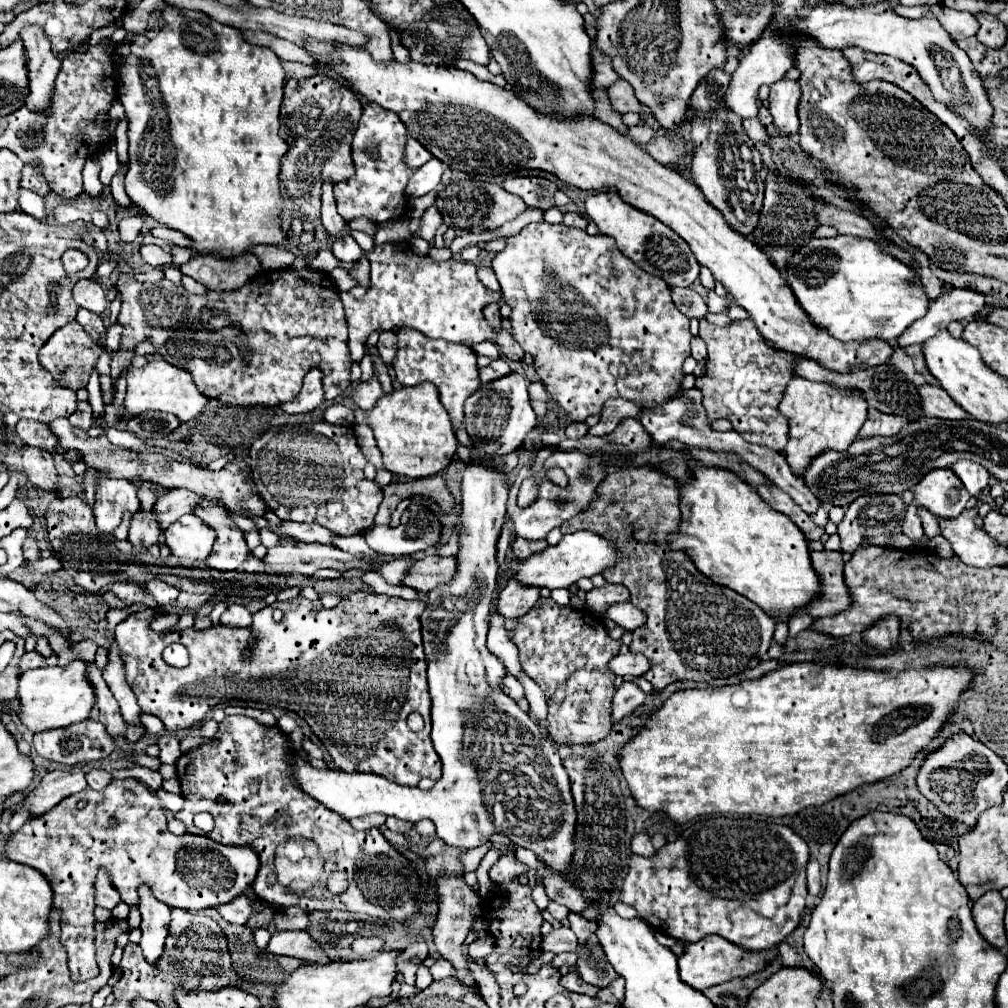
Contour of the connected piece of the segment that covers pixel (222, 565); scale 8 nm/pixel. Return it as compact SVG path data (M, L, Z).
M204 504L196 510L196 516L216 530L214 550L206 560L206 566L220 572L236 570L248 558L250 550L246 546L244 532L230 520L228 510L216 504Z

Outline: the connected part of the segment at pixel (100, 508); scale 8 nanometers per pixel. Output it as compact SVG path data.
M98 472L94 516L100 532L112 534L112 530L120 524L122 514L134 514L138 508L140 502L136 498L136 488L128 480L114 480L106 472Z

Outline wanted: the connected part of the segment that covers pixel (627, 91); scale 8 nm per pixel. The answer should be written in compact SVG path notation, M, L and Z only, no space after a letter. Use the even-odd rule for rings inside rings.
M616 80L610 88L608 88L608 98L610 98L610 104L616 112L620 114L626 114L626 112L640 112L642 110L642 104L636 100L634 96L634 90L632 86L626 82L626 80Z

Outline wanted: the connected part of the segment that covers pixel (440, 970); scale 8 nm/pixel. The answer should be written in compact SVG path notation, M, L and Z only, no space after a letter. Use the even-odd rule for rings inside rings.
M438 958L432 966L430 966L430 974L434 980L444 980L448 976L452 976L452 966L448 966L442 958Z

